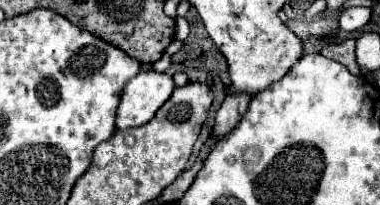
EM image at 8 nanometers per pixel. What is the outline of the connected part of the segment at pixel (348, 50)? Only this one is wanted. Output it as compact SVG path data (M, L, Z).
M347 39L347 41L337 43L337 45L327 45L327 47L321 49L321 55L347 65L351 73L361 76L361 70L357 67L357 61L355 61L355 39Z

